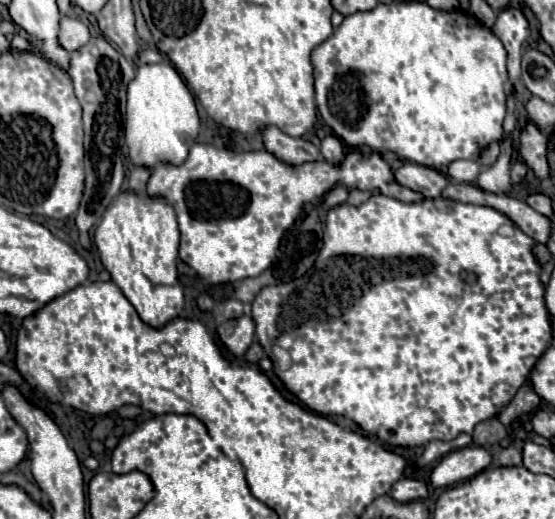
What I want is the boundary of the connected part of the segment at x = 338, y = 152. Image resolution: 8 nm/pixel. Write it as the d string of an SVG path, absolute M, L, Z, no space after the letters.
M327 136L323 142L321 142L321 154L323 158L329 162L329 164L341 164L343 162L343 146L341 146L341 140L335 138L335 136Z

